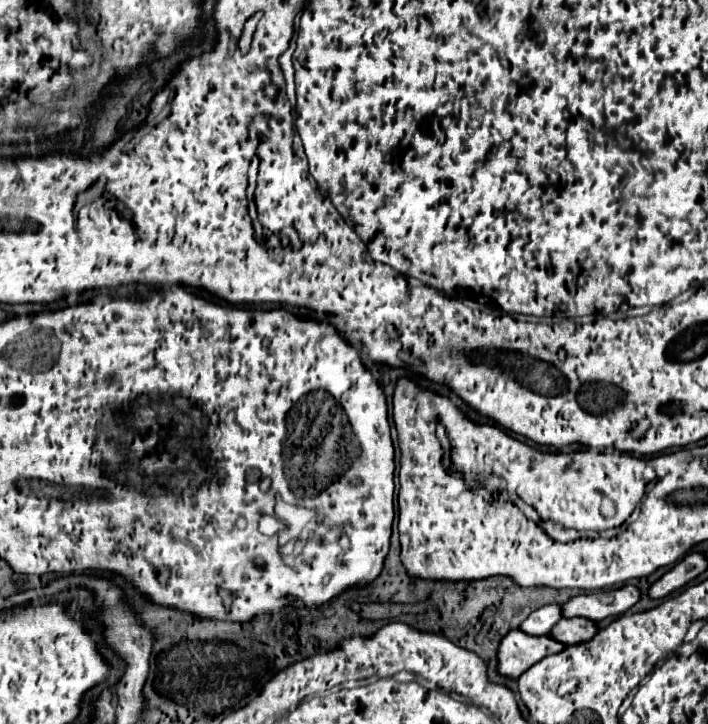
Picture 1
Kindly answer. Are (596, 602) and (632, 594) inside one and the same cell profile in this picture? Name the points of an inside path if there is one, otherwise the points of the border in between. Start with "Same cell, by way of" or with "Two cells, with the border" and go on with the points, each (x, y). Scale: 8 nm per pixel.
Same cell, by way of (596, 603), (604, 609)

